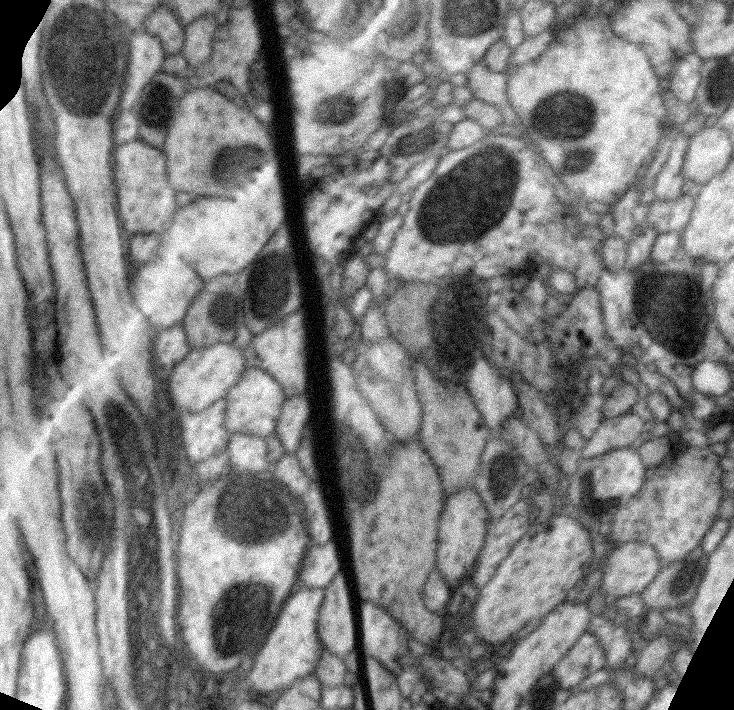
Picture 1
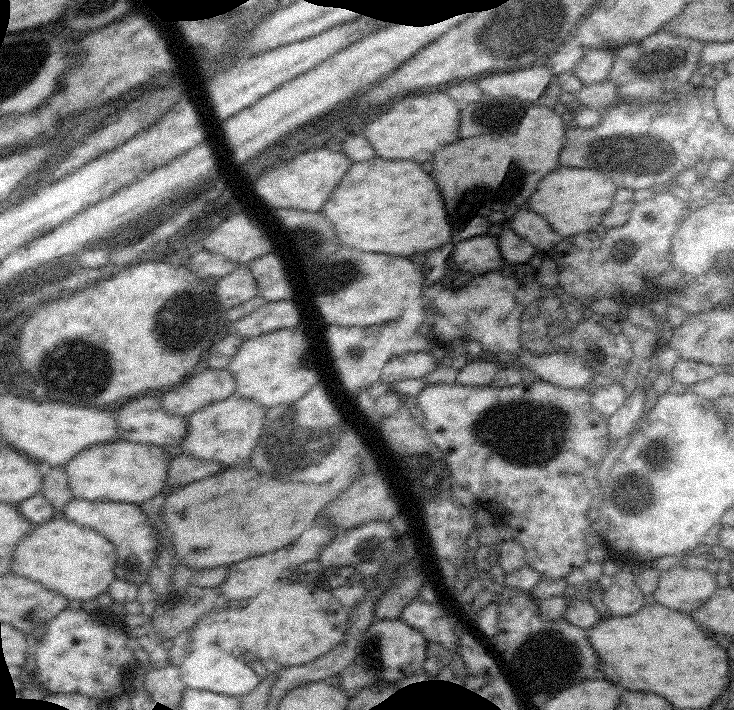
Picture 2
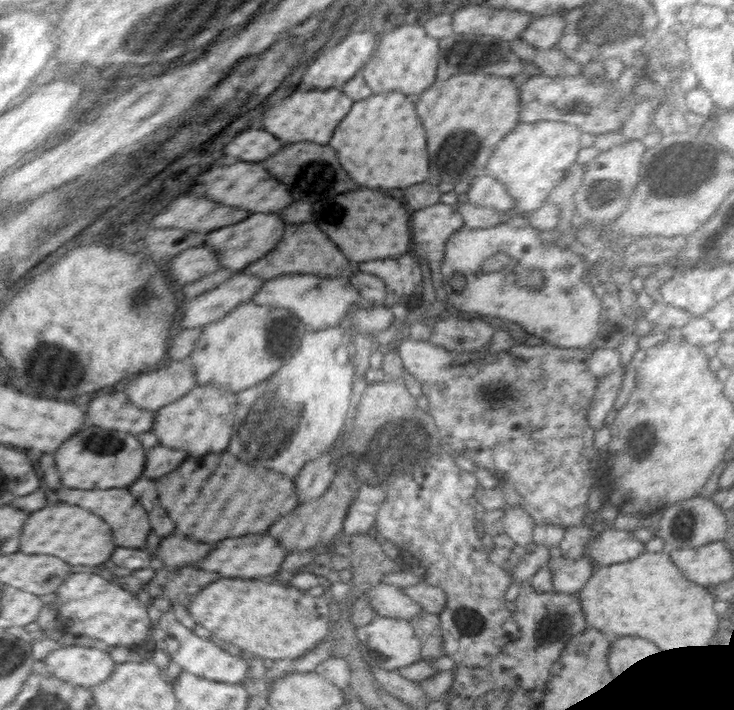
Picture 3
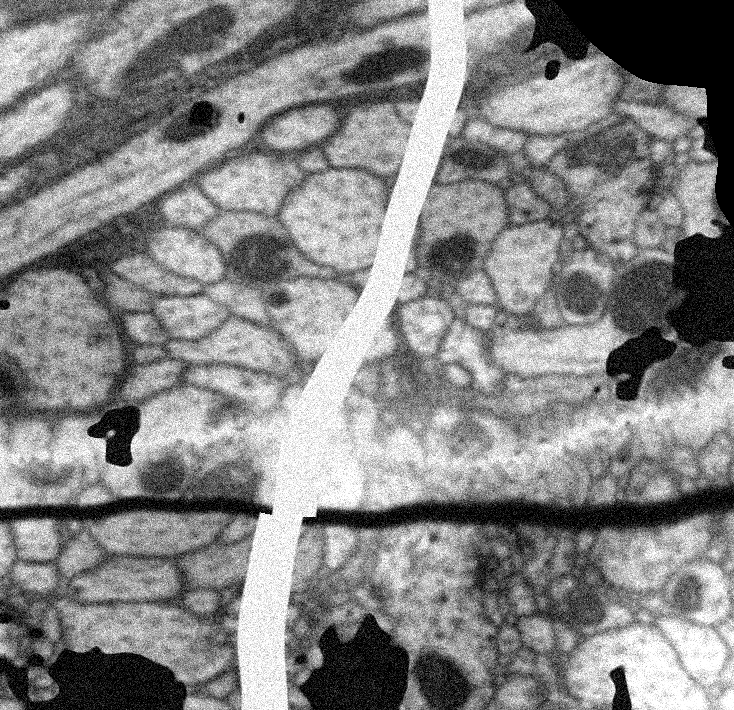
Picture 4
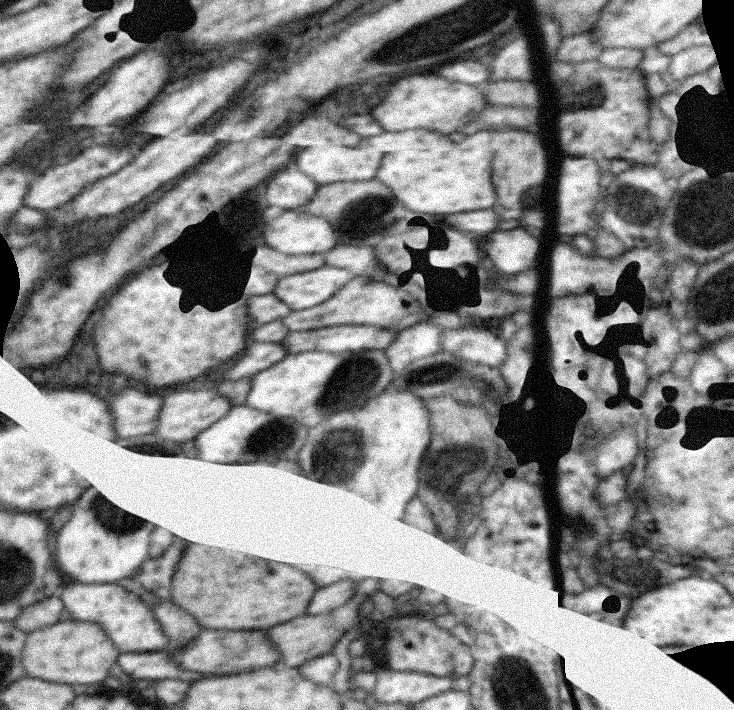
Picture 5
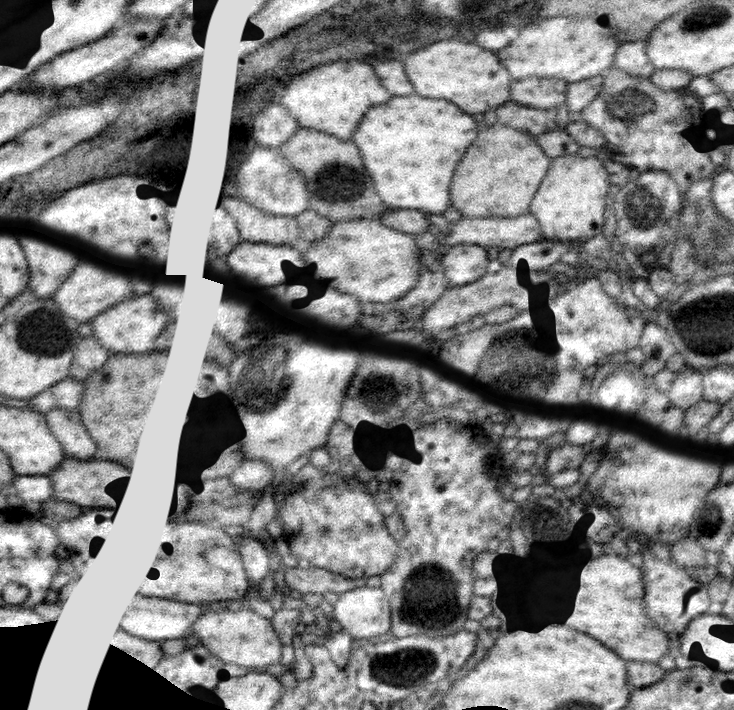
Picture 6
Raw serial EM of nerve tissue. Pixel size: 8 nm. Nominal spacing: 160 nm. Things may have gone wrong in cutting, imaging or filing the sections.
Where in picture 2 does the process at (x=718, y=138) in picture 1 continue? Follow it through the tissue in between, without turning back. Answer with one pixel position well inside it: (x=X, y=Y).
(x=682, y=588)

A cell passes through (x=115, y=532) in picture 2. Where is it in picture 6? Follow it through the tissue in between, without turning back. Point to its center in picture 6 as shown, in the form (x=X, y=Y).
(x=23, y=434)

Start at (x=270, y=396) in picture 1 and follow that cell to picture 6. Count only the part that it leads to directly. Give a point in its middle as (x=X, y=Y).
(x=251, y=266)

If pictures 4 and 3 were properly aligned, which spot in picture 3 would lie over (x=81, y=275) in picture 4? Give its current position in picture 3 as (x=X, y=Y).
(x=120, y=235)

